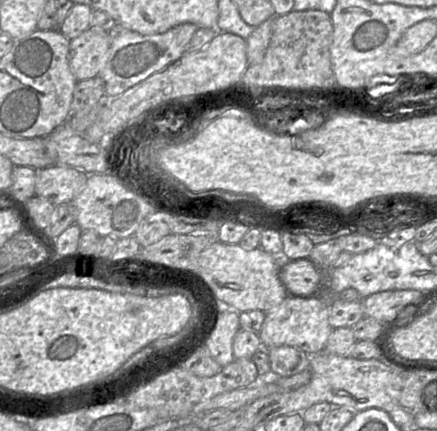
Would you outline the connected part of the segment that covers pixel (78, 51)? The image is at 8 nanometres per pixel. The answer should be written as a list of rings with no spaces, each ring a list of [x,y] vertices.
[[[91,26],[70,41],[69,67],[76,81],[99,75],[109,53],[109,32]]]

